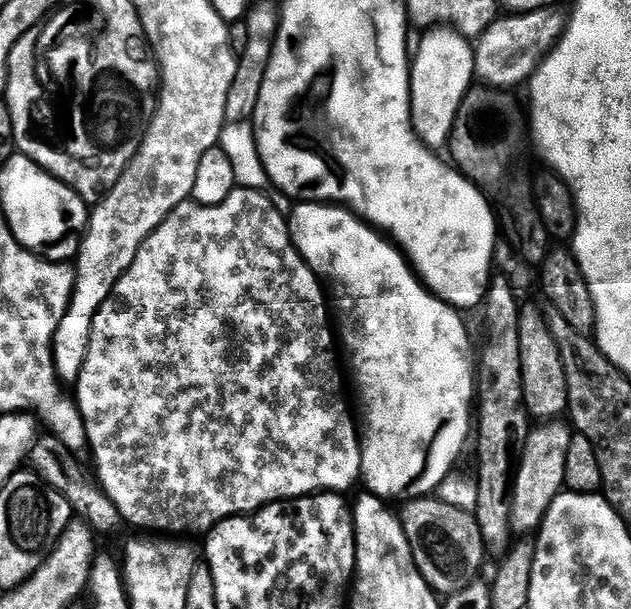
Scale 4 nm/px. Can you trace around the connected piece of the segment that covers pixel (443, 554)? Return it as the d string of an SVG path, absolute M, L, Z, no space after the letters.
M411 498L406 503L408 504L404 506L403 512L401 511L401 521L417 570L436 593L460 592L480 575L479 567L483 564L483 556L485 557L483 535L477 526L474 515L438 498Z

